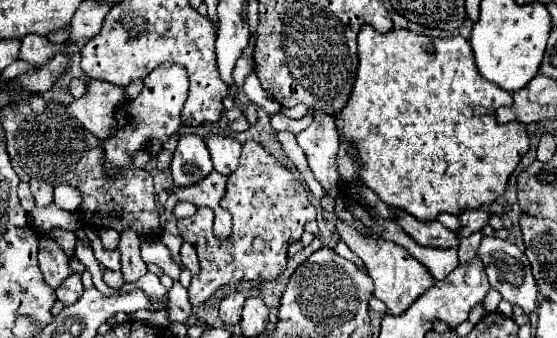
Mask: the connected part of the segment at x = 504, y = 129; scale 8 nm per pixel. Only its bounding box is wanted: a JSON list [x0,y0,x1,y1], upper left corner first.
[335,24,529,220]

